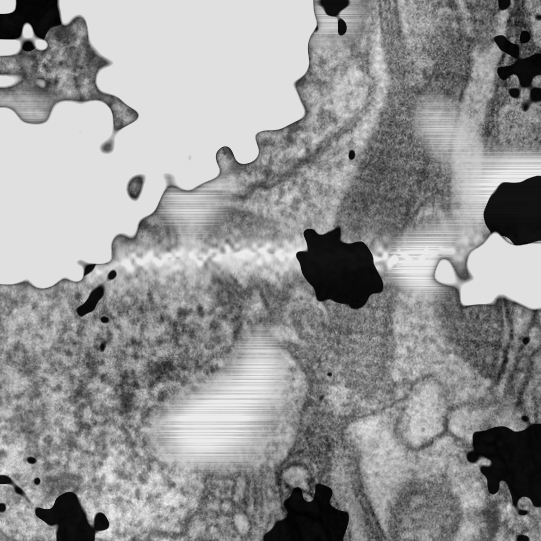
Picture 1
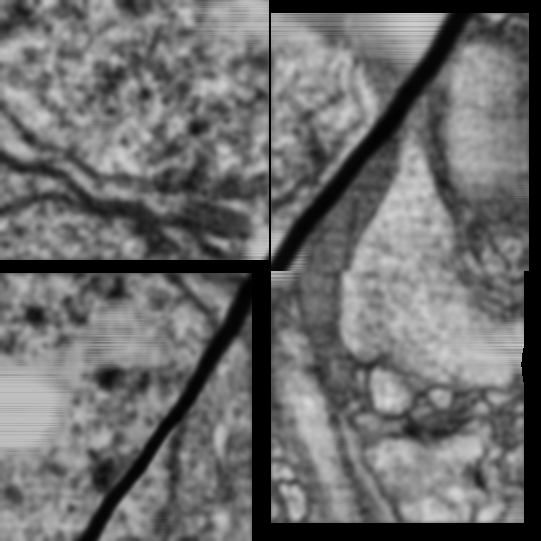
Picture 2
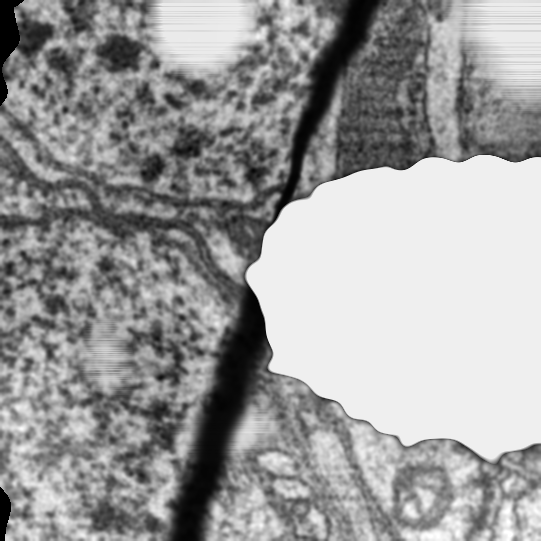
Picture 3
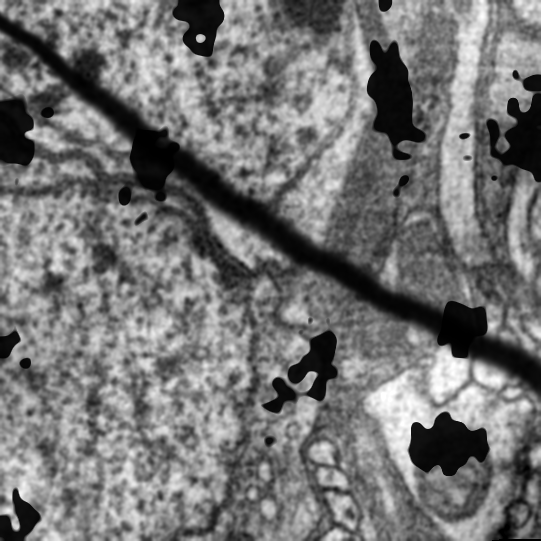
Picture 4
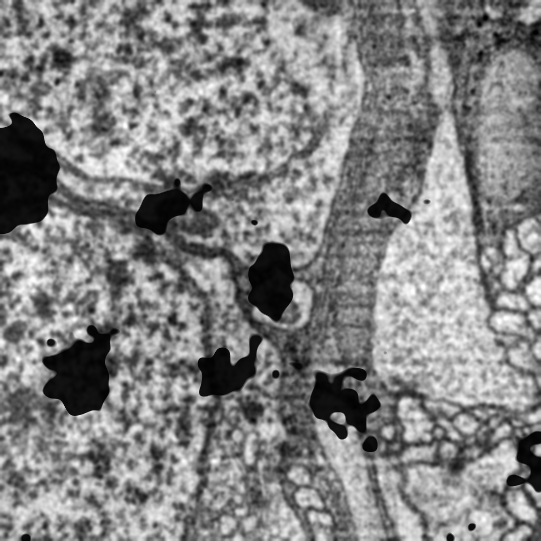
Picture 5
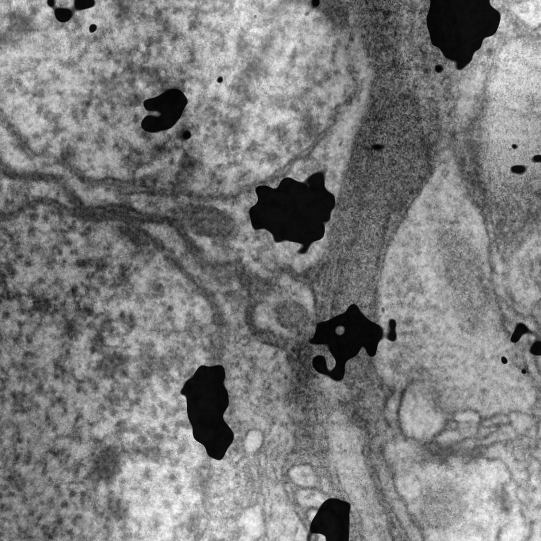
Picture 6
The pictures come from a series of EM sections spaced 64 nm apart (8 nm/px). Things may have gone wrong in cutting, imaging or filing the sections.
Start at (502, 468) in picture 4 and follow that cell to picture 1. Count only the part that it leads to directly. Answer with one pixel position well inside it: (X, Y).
(444, 479)

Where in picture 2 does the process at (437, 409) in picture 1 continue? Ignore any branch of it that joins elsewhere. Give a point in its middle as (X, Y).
(390, 396)

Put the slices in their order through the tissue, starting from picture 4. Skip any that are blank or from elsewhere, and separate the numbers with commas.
4, 1, 3, 6, 2, 5

